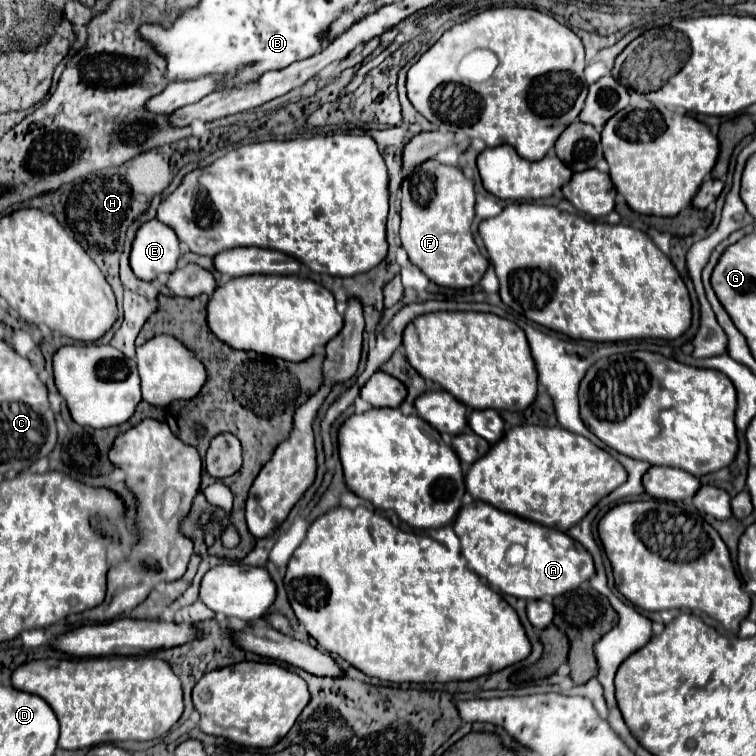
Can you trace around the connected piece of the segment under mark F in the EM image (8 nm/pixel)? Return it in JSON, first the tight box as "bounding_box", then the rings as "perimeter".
{"bounding_box":[402,158,488,288],"perimeter":[[[434,158],[416,166],[412,176],[402,182],[402,248],[406,250],[410,262],[438,286],[470,288],[478,284],[488,268],[488,260],[478,252],[470,232],[470,224],[474,220],[474,200],[476,194],[472,180],[468,180],[460,168],[440,164]]]}

